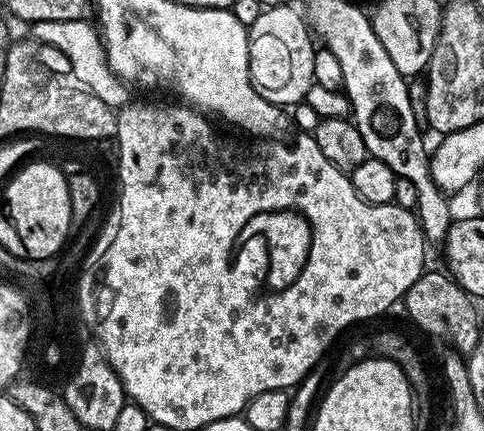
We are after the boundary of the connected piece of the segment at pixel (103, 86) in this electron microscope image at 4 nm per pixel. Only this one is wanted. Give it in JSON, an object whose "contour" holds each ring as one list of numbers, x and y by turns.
{"contour":[[79,19,78,21,38,21,31,24,31,38,37,44,43,45,45,48,53,47,56,51,64,54,64,59,68,62,67,70,72,70,71,78,75,80,79,86,85,91,94,93,94,97,98,97,98,101,106,101,106,105,110,105,113,109,119,109,128,106,130,102,129,84,123,79,117,77,114,69,110,69,108,58,104,52,104,43,100,40,100,33,95,22,88,19]]}

